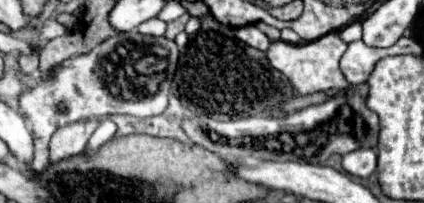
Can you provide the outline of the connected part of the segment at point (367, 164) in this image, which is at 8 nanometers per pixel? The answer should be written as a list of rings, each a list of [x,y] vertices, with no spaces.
[[[356,149],[356,153],[346,153],[342,157],[342,167],[354,177],[370,177],[376,169],[376,151]]]

